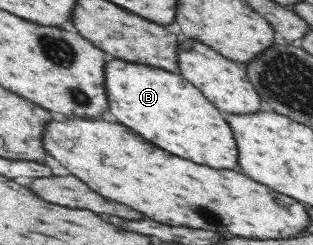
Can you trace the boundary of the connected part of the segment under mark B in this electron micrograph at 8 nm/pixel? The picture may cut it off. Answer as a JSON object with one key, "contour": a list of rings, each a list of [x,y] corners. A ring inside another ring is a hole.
{"contour":[[[110,56],[103,78],[107,107],[116,121],[178,157],[214,169],[239,170],[236,142],[222,111],[182,74]]]}

